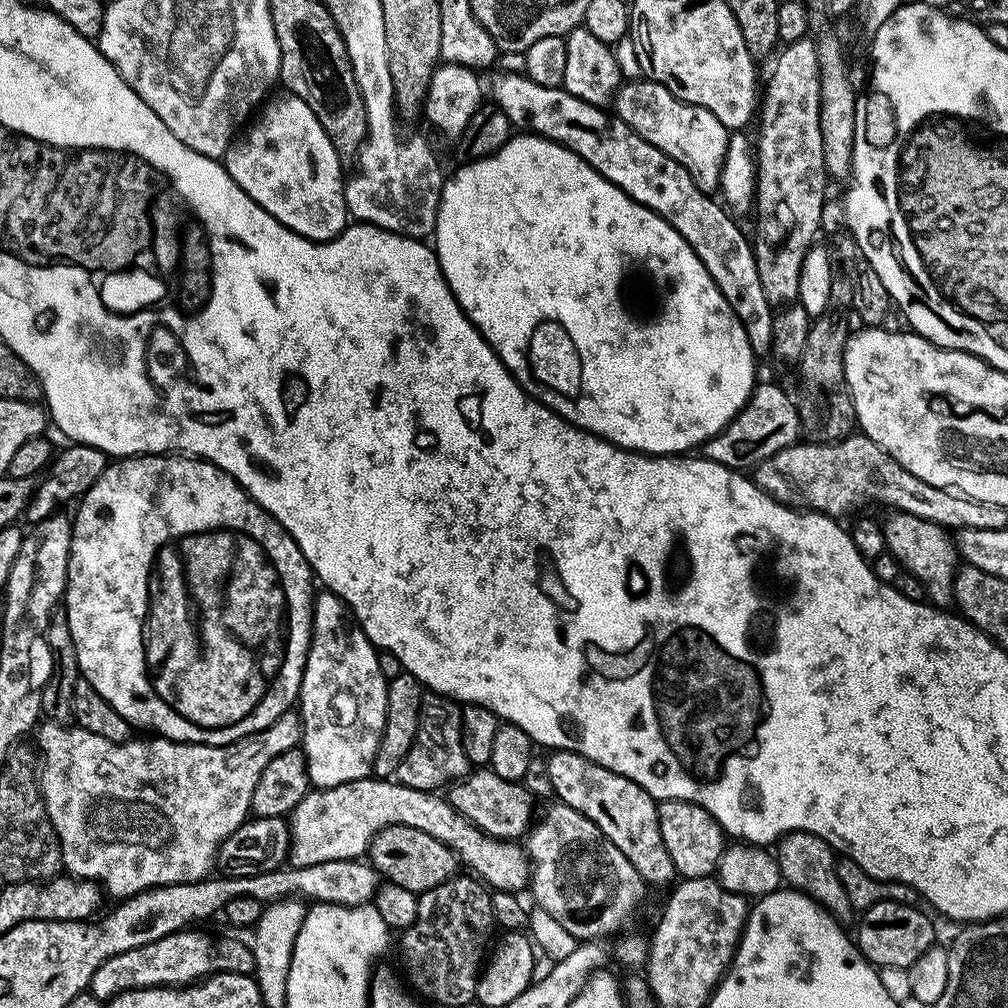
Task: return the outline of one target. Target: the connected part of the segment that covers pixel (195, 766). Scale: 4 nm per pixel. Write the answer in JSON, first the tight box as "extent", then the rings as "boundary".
{"extent":[35,711,302,898],"boundary":[[[295,711],[283,712],[270,727],[260,732],[251,732],[249,736],[235,740],[226,746],[214,746],[213,744],[183,744],[177,740],[165,740],[163,738],[144,738],[148,740],[136,740],[129,738],[124,744],[110,742],[106,738],[98,738],[98,734],[90,734],[85,728],[65,726],[60,722],[44,722],[39,725],[35,733],[38,749],[38,779],[40,782],[40,797],[44,800],[46,814],[54,826],[54,830],[60,839],[62,850],[62,868],[69,877],[82,880],[95,881],[101,889],[110,897],[127,898],[145,892],[147,888],[158,886],[170,886],[171,884],[189,884],[205,879],[208,872],[216,864],[216,851],[221,842],[244,821],[249,819],[254,790],[258,786],[258,778],[262,770],[266,770],[270,758],[278,758],[282,750],[290,750],[301,743],[302,733],[300,730],[300,717]]]}

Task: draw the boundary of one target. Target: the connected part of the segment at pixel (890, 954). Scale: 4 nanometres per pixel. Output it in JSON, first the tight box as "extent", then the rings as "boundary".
{"extent":[854,900,936,969],"boundary":[[[883,900],[874,906],[863,909],[864,916],[855,925],[854,939],[860,953],[867,958],[868,963],[877,969],[886,966],[909,968],[922,954],[926,954],[936,943],[936,928],[932,920],[924,912],[919,912],[912,904],[899,904]]]}

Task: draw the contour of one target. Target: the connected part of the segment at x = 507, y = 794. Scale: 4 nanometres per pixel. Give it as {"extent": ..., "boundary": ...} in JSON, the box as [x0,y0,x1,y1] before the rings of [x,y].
{"extent":[446,766,534,842],"boundary":[[[480,766],[469,771],[463,780],[455,781],[447,789],[446,799],[458,814],[462,814],[462,818],[478,826],[478,830],[482,830],[486,836],[516,842],[531,829],[534,823],[532,796],[523,788],[524,786],[523,783],[514,780],[498,778],[498,774],[494,774],[491,768]]]}

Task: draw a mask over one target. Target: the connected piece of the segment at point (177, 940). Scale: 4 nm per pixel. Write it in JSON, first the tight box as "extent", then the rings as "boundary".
{"extent":[95,930,255,994],"boundary":[[[185,930],[175,932],[166,938],[158,938],[158,942],[147,944],[134,950],[126,950],[120,956],[110,958],[96,973],[95,987],[100,987],[101,993],[115,994],[118,992],[129,992],[135,988],[163,988],[165,986],[187,986],[195,984],[217,972],[229,972],[230,974],[252,974],[255,970],[255,956],[247,943],[235,940],[232,936],[207,936],[200,930]]]}

